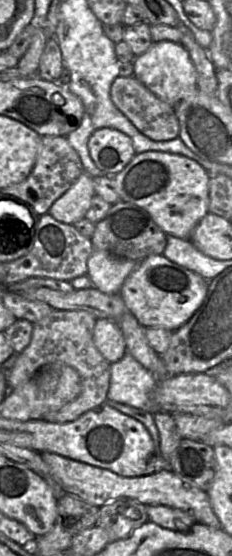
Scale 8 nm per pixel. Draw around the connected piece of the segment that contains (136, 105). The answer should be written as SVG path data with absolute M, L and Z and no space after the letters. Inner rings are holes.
M118 76L111 85L110 97L114 105L134 126L151 140L168 141L179 137L180 124L176 107L158 98L134 76Z

